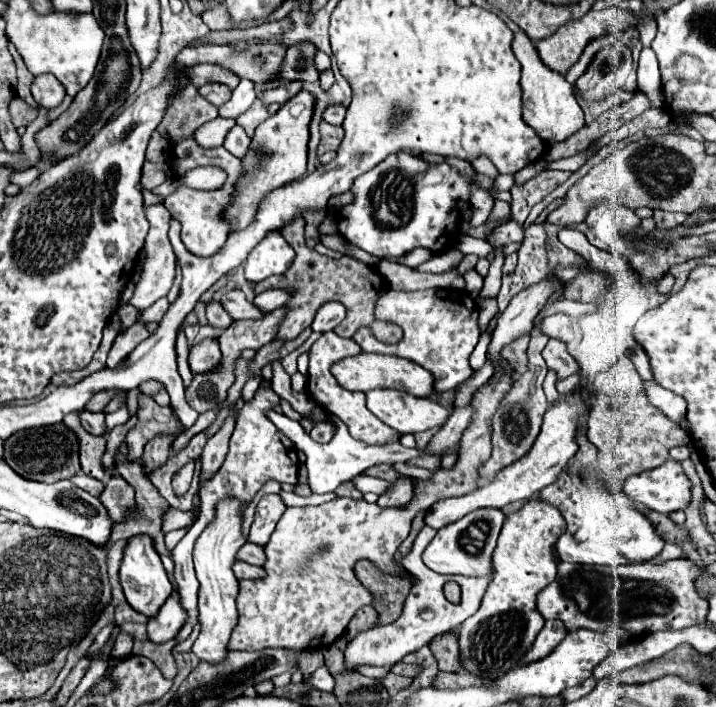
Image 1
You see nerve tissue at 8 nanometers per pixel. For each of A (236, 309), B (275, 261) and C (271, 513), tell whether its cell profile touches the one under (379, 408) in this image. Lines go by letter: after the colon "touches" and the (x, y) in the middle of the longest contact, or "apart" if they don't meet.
A: apart
B: apart
C: apart

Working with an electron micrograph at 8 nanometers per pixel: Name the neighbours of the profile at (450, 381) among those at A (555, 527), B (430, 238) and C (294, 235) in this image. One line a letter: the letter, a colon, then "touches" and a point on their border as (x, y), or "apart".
A: apart
B: apart
C: touches (381, 320)

